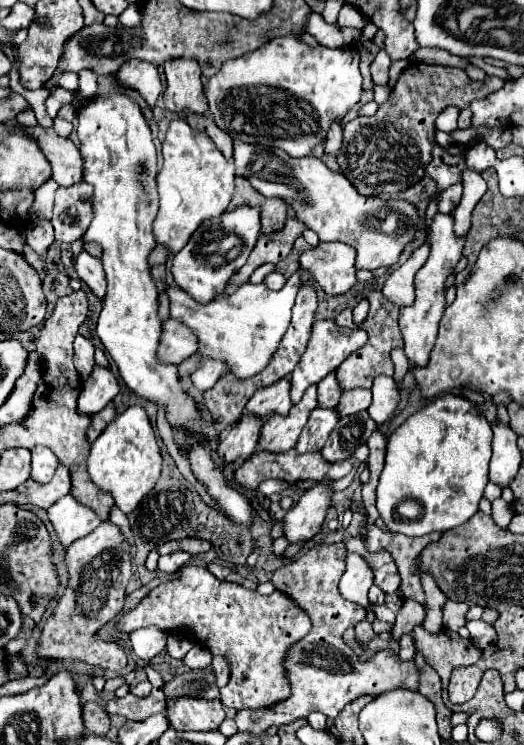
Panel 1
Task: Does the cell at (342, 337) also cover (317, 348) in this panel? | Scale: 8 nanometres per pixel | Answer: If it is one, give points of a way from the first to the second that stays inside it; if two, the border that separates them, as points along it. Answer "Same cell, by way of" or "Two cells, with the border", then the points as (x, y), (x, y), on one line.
Same cell, by way of (329, 338)

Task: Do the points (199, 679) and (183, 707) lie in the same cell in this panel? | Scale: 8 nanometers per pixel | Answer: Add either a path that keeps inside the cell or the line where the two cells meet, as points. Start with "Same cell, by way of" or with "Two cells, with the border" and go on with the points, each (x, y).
Two cells, with the border (166, 700), (178, 699), (181, 697), (199, 698), (206, 700), (215, 700), (216, 698), (219, 698)

